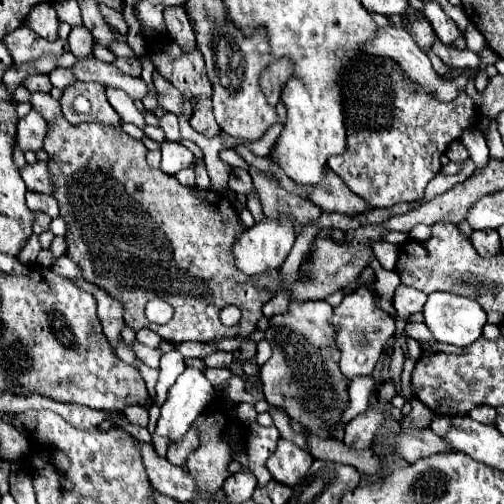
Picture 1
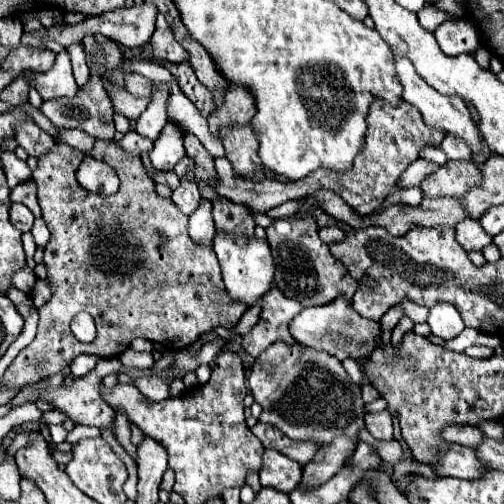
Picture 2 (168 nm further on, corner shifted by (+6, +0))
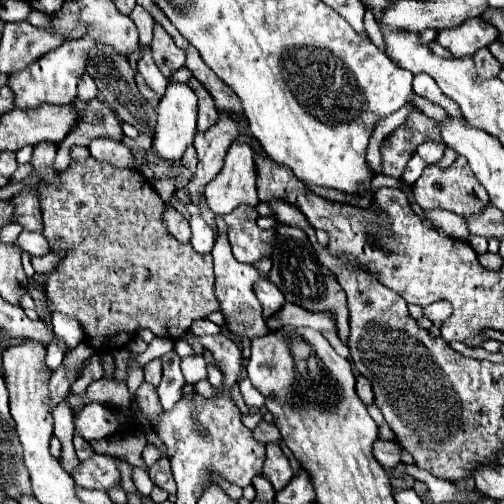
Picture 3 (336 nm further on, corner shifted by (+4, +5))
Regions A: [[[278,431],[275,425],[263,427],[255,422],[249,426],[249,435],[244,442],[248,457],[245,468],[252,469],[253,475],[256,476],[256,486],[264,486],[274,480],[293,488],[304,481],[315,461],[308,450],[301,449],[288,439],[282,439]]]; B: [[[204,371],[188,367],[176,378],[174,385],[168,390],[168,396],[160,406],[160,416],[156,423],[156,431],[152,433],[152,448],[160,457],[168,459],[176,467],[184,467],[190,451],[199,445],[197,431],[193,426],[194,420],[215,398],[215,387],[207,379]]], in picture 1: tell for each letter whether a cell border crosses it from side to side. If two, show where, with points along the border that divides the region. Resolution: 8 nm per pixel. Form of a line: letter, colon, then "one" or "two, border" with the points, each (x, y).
A: two, border (281, 438), (264, 464), (272, 479)
B: two, border (192, 425), (181, 439), (168, 448), (165, 458)

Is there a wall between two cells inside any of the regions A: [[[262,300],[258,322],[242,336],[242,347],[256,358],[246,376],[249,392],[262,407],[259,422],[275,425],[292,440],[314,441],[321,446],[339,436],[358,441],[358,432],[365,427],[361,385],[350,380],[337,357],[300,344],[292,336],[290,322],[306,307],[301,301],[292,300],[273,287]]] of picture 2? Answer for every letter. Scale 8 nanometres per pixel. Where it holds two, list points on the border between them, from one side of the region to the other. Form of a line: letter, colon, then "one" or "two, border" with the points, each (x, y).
A: two, border (297, 343), (289, 345), (278, 340), (273, 342), (257, 358)

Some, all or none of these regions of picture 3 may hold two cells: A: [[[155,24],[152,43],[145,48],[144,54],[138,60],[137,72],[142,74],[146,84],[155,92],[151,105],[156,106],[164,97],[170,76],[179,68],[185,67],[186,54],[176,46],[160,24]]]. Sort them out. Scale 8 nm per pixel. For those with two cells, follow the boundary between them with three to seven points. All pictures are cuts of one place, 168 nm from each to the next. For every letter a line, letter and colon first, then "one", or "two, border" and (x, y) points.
A: two, border (150, 46), (153, 62), (168, 79)

